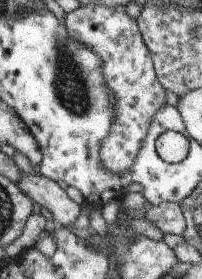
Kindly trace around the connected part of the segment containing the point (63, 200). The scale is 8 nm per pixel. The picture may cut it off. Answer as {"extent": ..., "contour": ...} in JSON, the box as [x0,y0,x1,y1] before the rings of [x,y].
{"extent":[16,173,80,227],"contour":[[[23,173],[16,185],[30,198],[35,207],[43,206],[49,211],[53,227],[73,226],[79,216],[80,206],[71,201],[56,182],[49,178]]]}

